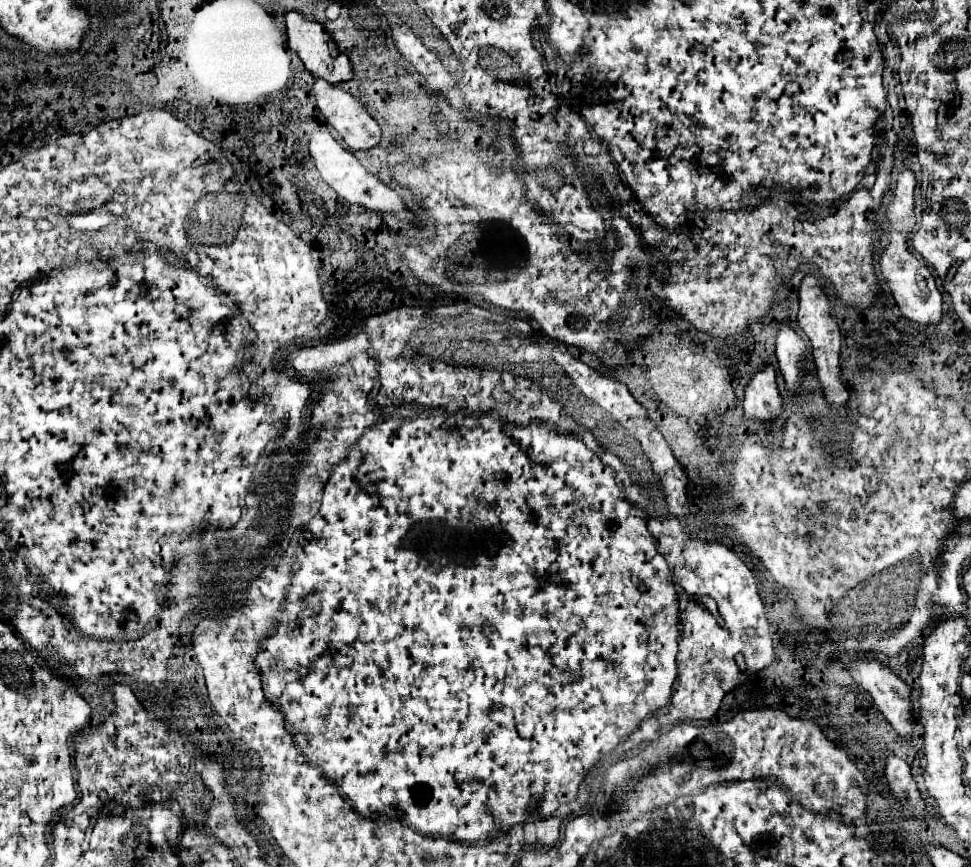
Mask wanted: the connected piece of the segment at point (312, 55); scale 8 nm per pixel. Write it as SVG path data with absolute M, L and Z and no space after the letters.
M287 11L283 17L287 23L289 47L299 55L307 71L331 83L347 81L353 77L351 63L345 55L339 55L337 59L329 55L327 43L331 37L321 23L305 19L299 11Z

